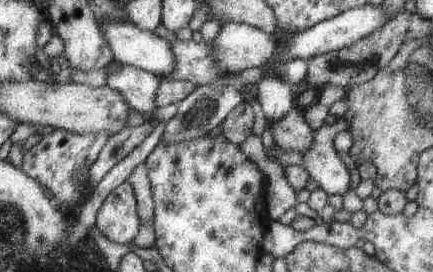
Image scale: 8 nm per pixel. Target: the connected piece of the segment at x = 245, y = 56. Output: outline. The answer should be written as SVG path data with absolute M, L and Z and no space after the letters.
M240 23L222 24L214 38L214 57L224 73L240 73L266 64L278 50L277 34Z

